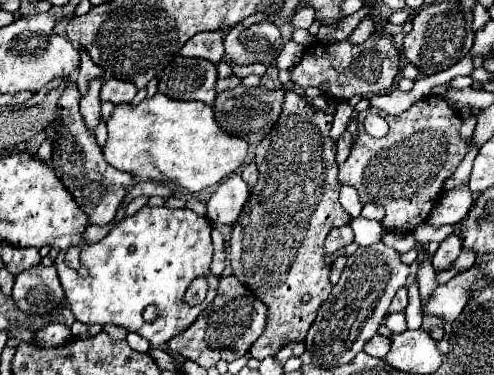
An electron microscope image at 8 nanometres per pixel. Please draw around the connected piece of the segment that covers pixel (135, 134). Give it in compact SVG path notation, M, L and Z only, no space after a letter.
M156 92L152 98L146 98L136 106L120 104L114 108L112 116L108 118L108 138L106 138L106 146L102 148L102 152L104 152L104 158L114 168L130 172L136 178L150 178L150 180L168 178L192 192L198 192L198 190L218 184L222 178L230 176L238 166L242 166L246 162L248 144L220 130L220 126L214 120L212 106L202 104L202 102L172 100Z

